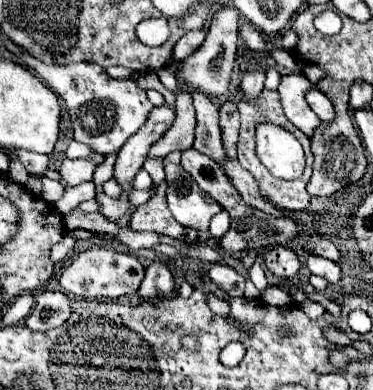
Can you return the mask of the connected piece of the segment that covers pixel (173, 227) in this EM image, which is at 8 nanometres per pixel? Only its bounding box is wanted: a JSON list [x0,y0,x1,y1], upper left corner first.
[130,183,198,241]

